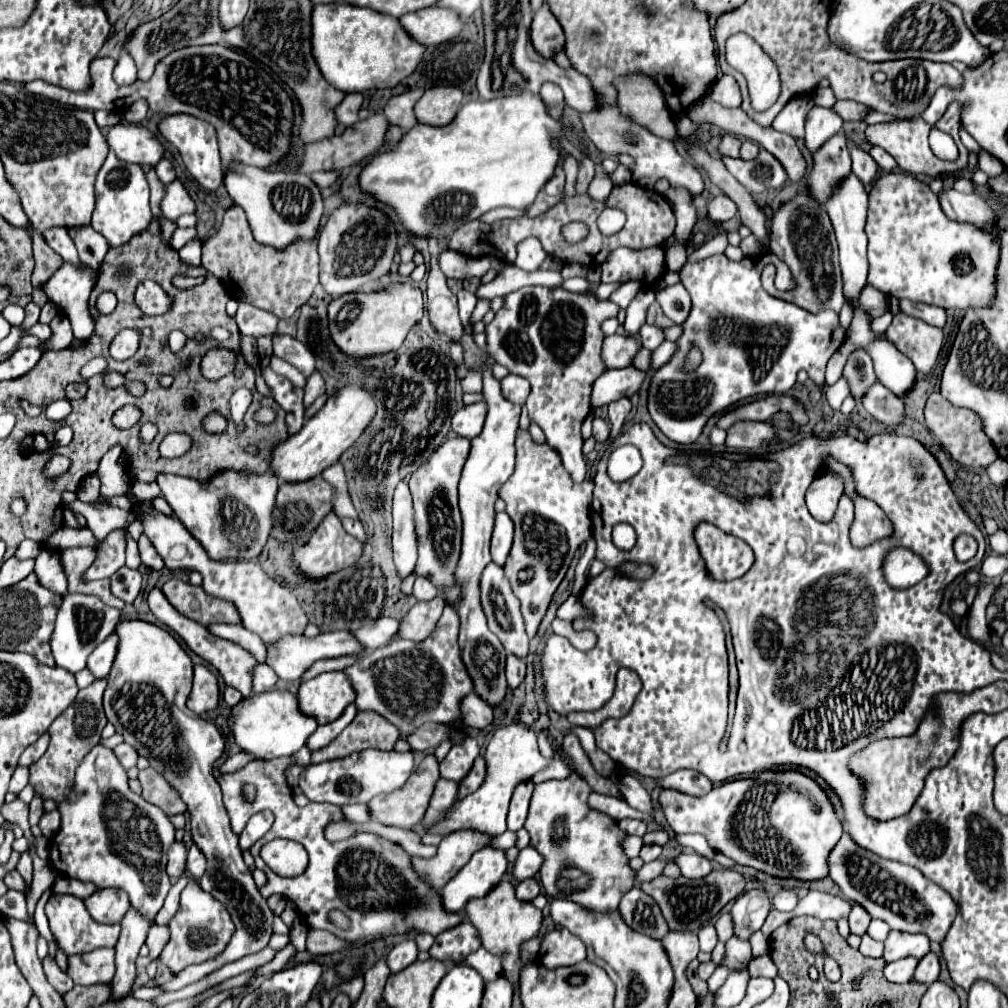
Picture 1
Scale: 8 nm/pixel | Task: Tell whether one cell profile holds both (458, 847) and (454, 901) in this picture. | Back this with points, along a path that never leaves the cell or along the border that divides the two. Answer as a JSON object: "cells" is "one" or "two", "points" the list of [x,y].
{"cells":"two","points":[[441,891],[443,886],[451,878],[454,878],[455,874],[469,862],[475,852],[491,845]]}

